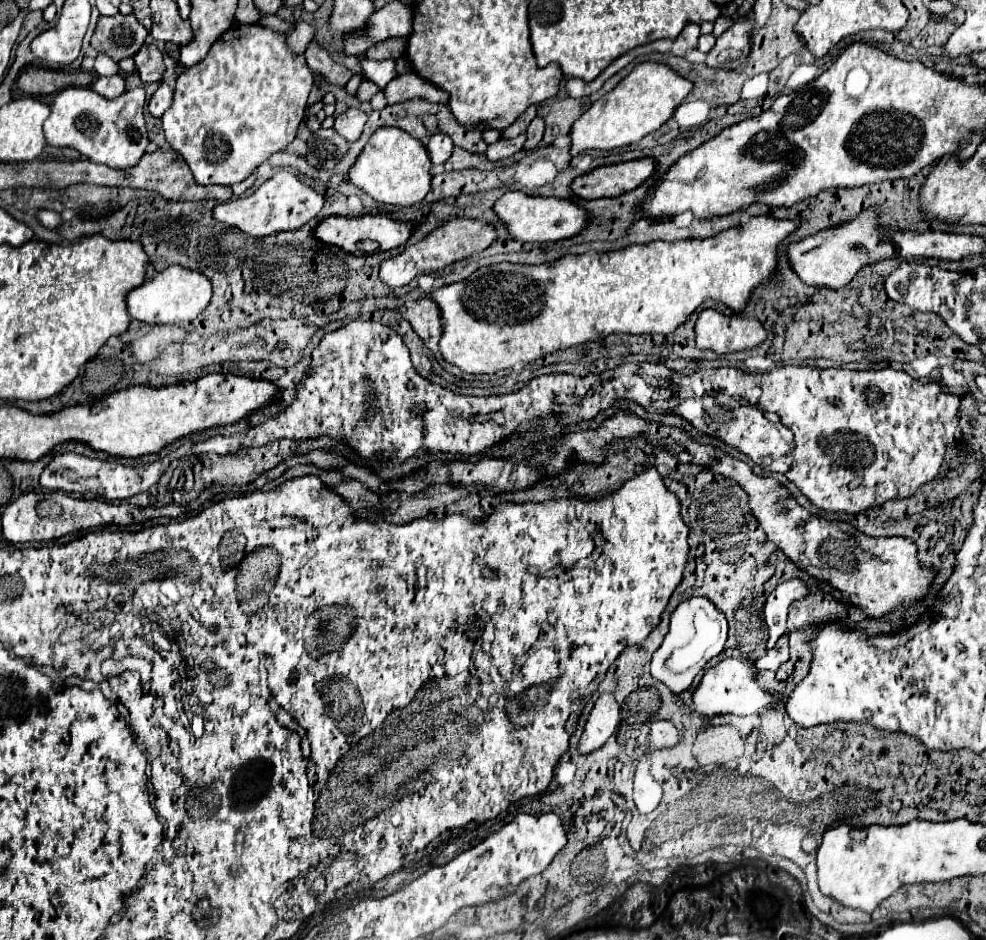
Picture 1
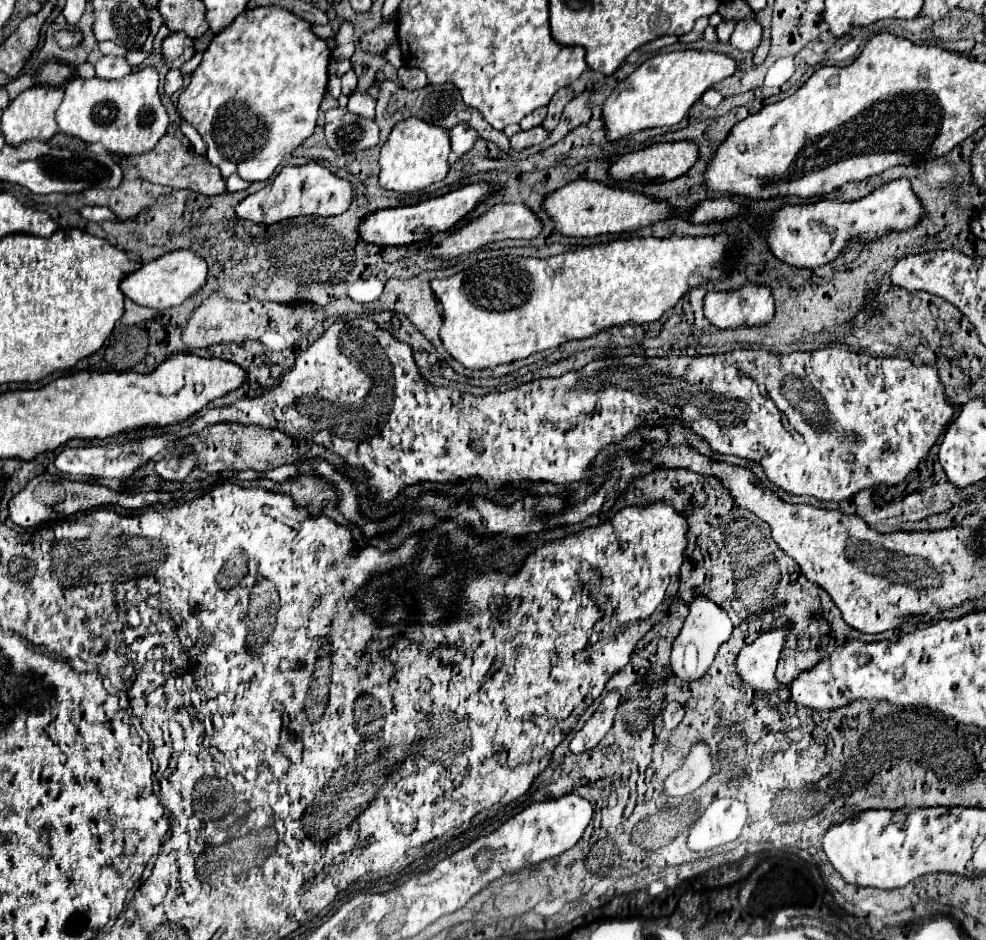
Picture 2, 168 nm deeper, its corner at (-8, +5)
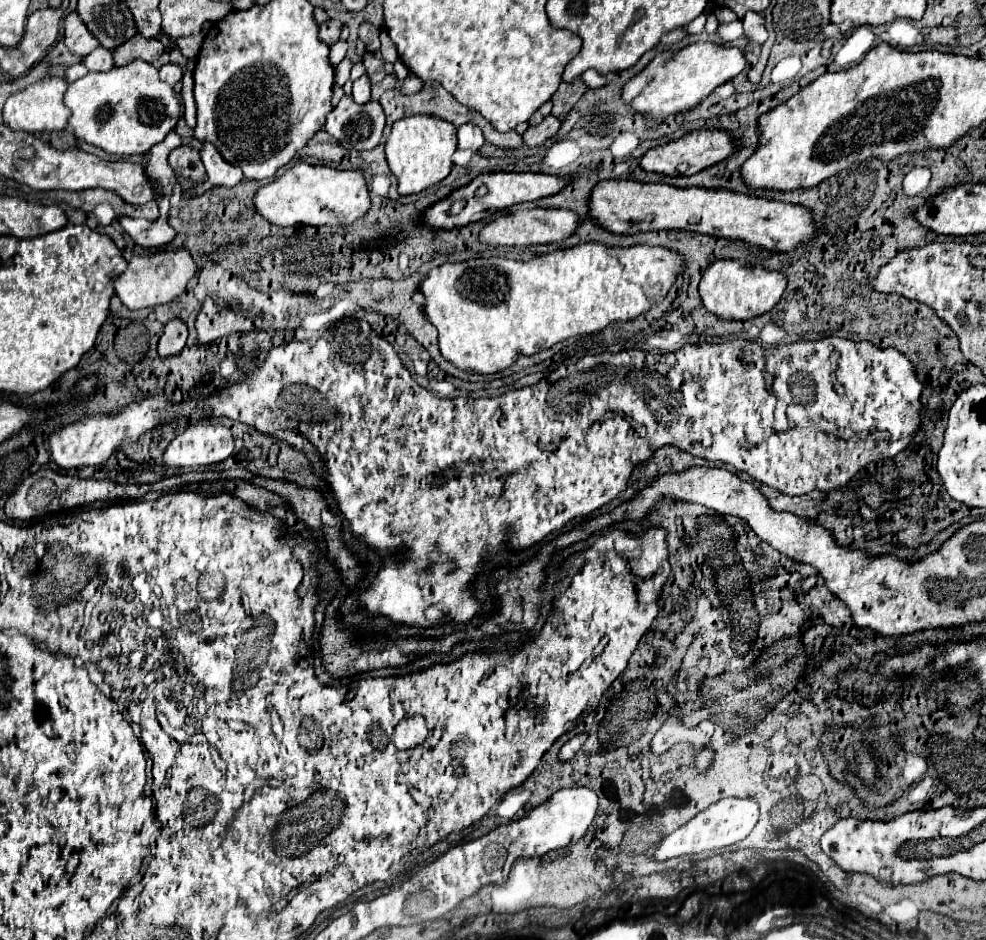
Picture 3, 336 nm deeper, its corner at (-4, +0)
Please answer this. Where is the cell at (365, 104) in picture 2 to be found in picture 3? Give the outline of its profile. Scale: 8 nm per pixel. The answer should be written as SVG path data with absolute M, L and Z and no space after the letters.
M361 76L353 82L353 98L359 104L371 100L371 80L369 80L369 76Z

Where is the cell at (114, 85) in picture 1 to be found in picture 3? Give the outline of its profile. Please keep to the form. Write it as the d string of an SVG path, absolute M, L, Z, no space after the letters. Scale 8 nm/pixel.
M97 46L93 52L83 56L81 62L89 72L103 72L103 70L111 70L111 66L115 66L111 52L105 50L103 46Z

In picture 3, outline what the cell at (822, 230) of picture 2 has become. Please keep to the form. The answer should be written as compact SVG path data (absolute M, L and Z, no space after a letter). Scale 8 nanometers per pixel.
M605 180L591 194L591 216L615 234L635 234L647 230L693 230L701 234L745 240L771 252L793 252L807 238L813 238L815 224L803 206L769 198L749 196L727 188L677 188L671 184L647 184L635 180Z

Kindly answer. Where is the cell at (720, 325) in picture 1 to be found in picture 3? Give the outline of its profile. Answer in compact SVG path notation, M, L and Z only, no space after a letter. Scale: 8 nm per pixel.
M717 258L703 272L699 294L705 308L725 320L749 320L769 312L781 298L787 284L787 276L779 270L767 270L763 266L747 266L741 260Z

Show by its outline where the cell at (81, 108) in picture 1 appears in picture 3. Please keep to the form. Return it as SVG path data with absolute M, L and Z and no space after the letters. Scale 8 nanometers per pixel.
M143 60L115 66L107 72L89 72L69 84L65 104L71 108L69 126L79 140L99 146L109 154L145 154L175 128L181 100L175 90L159 80L157 68Z

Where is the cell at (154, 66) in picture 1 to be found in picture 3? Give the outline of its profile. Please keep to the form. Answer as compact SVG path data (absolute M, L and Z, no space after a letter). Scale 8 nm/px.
M203 32L193 34L193 36L185 36L185 38L177 38L175 42L177 42L177 48L181 50L183 56L197 58L199 48L201 48L201 42L203 42Z

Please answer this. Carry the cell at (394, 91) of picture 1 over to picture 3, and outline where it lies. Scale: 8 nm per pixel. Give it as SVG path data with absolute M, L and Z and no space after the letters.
M409 74L409 76L405 78L405 82L401 84L403 94L413 94L413 92L419 92L421 88L423 88L423 80L419 80L419 78L413 76L413 74Z

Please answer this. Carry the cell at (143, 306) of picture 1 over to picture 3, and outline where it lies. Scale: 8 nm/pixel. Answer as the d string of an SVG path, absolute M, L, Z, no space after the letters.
M157 250L143 256L133 256L125 272L113 280L113 288L119 300L125 304L125 308L153 308L177 298L185 290L187 282L195 276L195 270L197 266L187 250Z

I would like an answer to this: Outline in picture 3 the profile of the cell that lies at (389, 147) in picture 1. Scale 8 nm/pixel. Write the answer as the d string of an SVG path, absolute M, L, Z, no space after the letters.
M415 114L397 120L385 144L385 154L391 172L399 180L399 194L417 194L447 178L453 166L451 156L455 150L457 150L457 128L451 122L429 114Z

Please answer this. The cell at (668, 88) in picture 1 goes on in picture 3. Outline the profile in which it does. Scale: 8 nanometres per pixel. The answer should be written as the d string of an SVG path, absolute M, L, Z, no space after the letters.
M695 42L679 52L661 52L657 54L643 72L633 76L623 86L623 100L633 106L635 112L649 116L653 122L661 122L665 116L683 112L693 108L703 98L707 98L717 86L733 80L743 68L747 60L743 52L735 46L721 46L713 42Z

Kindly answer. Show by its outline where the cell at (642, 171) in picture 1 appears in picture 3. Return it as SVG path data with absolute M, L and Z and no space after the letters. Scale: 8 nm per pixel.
M693 130L685 136L681 136L679 140L673 140L665 146L657 146L653 150L649 150L643 158L641 158L641 168L647 172L661 172L661 174L669 174L669 176L691 176L697 174L725 158L729 158L733 152L737 150L733 136L727 130Z

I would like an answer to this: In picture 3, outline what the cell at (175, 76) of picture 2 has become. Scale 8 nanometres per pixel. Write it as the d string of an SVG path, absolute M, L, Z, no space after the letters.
M167 62L167 64L163 64L159 68L159 76L163 78L163 82L175 86L181 80L181 76L183 76L183 68L177 66L177 64L173 64L173 62Z

